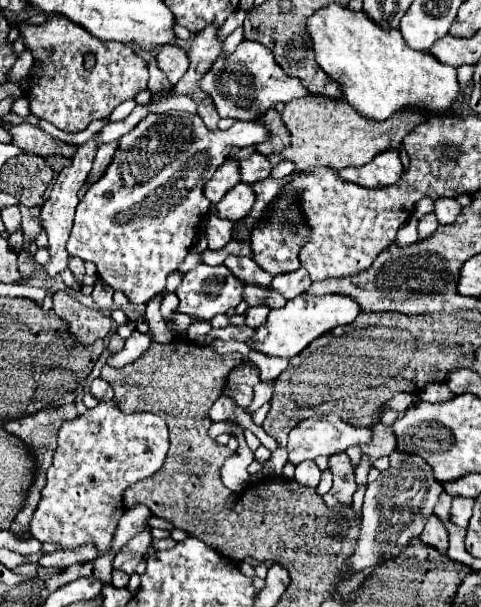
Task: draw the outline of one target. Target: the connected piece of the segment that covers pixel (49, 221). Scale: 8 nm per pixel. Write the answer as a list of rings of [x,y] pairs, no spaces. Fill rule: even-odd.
[[[98,134],[92,136],[88,142],[84,142],[82,146],[76,148],[76,154],[70,162],[70,166],[62,168],[62,172],[58,174],[58,180],[56,184],[52,186],[52,192],[50,192],[50,198],[46,200],[46,204],[42,206],[42,212],[38,216],[38,222],[42,224],[42,228],[48,232],[48,248],[50,248],[50,264],[48,266],[42,266],[44,272],[48,272],[48,276],[54,276],[62,270],[68,268],[68,250],[66,250],[66,240],[68,240],[68,234],[72,230],[72,220],[74,220],[74,212],[76,212],[76,206],[78,206],[78,190],[82,188],[90,168],[92,168],[92,162],[94,162],[94,156],[96,156],[96,150],[98,150],[100,142],[98,142]]]

